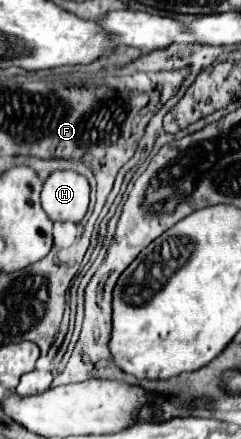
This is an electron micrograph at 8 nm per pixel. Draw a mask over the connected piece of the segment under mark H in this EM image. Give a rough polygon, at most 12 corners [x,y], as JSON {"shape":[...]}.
{"shape":[[54,171],[42,207],[56,221],[80,223],[90,185],[74,171]]}

